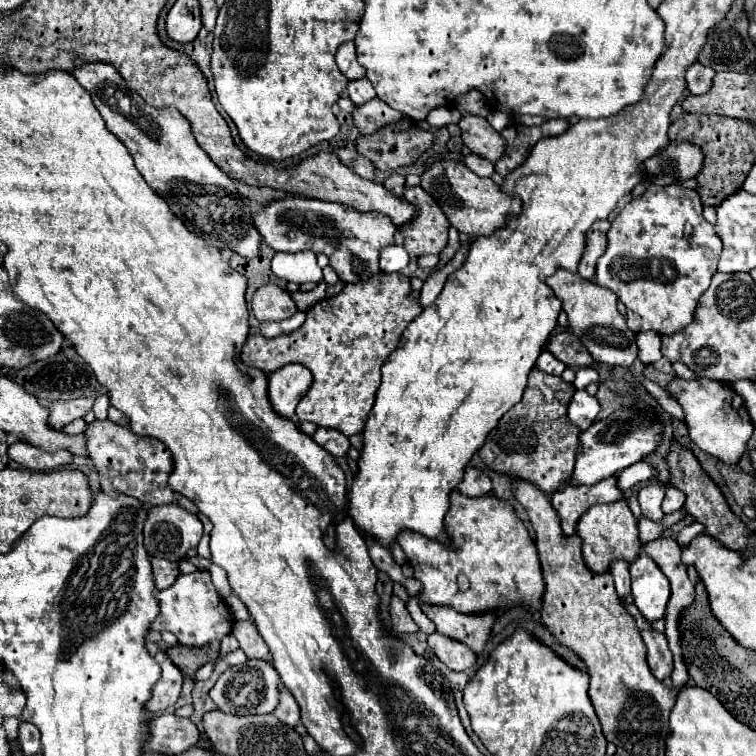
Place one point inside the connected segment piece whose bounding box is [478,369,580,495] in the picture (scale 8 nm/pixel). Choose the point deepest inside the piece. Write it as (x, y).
(535, 441)

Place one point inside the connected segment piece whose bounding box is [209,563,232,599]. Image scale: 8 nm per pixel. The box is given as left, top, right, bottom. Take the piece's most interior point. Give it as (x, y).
(219, 577)

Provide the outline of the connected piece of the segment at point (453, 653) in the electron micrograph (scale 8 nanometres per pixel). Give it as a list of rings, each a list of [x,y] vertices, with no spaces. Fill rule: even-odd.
[[[438,631],[428,635],[428,645],[434,651],[434,655],[454,671],[464,671],[476,665],[476,655],[472,653],[470,647],[464,647],[464,643],[456,639],[448,639]]]

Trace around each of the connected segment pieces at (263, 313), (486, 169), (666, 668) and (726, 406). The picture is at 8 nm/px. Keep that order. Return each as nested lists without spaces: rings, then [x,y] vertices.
[[[274,283],[262,285],[252,297],[252,313],[258,321],[278,321],[292,317],[296,313],[296,305],[288,291],[280,289]]]
[[[470,153],[468,157],[464,157],[464,163],[466,163],[466,167],[470,171],[474,171],[480,177],[492,177],[494,175],[494,163],[490,163],[490,161],[474,155],[474,153]]]
[[[648,629],[648,631],[642,631],[642,639],[648,649],[648,665],[656,675],[656,679],[662,681],[670,677],[674,663],[672,663],[672,651],[668,647],[666,635],[658,633],[656,629]]]
[[[674,377],[668,383],[668,391],[684,411],[684,423],[688,427],[690,439],[708,455],[724,461],[726,465],[736,465],[738,459],[746,453],[746,441],[754,431],[740,395],[736,395],[736,391],[728,385],[704,377],[696,377],[692,381]]]

